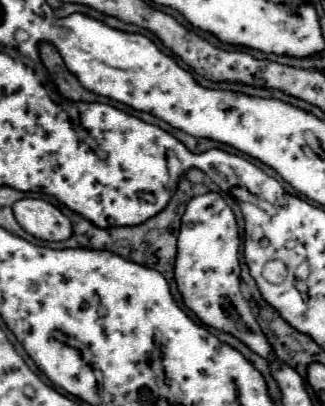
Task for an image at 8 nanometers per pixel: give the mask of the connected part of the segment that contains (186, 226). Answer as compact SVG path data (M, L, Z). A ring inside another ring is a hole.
M218 192L194 196L188 202L177 238L176 282L184 304L206 324L244 340L244 344L268 358L272 348L264 338L250 303L240 294L240 236L234 212Z

